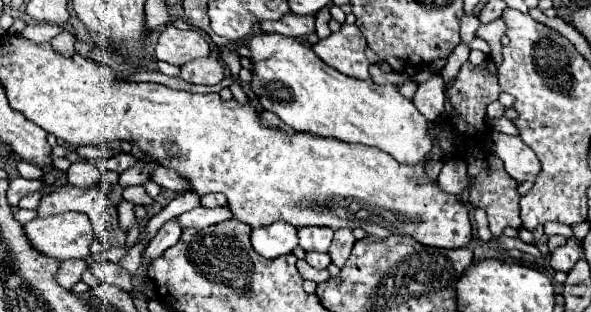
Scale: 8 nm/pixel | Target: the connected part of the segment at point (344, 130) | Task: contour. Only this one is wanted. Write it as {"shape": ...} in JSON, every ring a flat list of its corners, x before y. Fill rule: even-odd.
{"shape":[[258,33,250,37,248,47,252,51,250,59,254,61,252,89,262,107,276,113,282,123,296,131,378,147,404,165,430,161,428,155,434,141,428,133,428,119,396,85,378,85,372,79,360,81,338,73,294,37]]}

